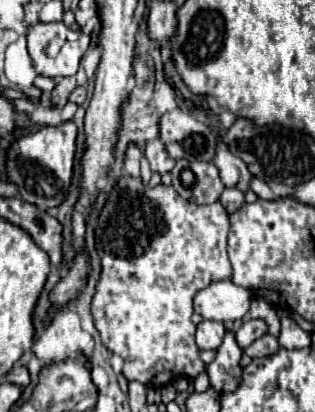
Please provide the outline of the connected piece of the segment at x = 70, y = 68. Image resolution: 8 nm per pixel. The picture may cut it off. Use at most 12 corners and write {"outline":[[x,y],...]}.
{"outline":[[62,22],[28,28],[36,72],[74,76],[90,34]]}

